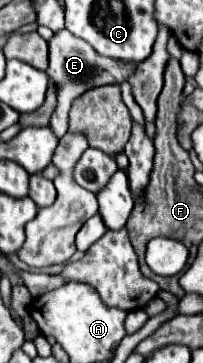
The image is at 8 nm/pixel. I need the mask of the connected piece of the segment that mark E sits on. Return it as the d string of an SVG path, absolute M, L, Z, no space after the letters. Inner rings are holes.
M69 30L57 32L51 42L49 42L49 68L47 76L49 80L57 86L57 108L51 116L51 130L55 132L57 138L61 138L68 131L69 108L77 96L83 92L95 88L95 86L105 86L105 84L121 84L123 80L129 80L129 76L135 72L135 66L117 62L113 58L99 56L87 42L81 38L73 36Z

